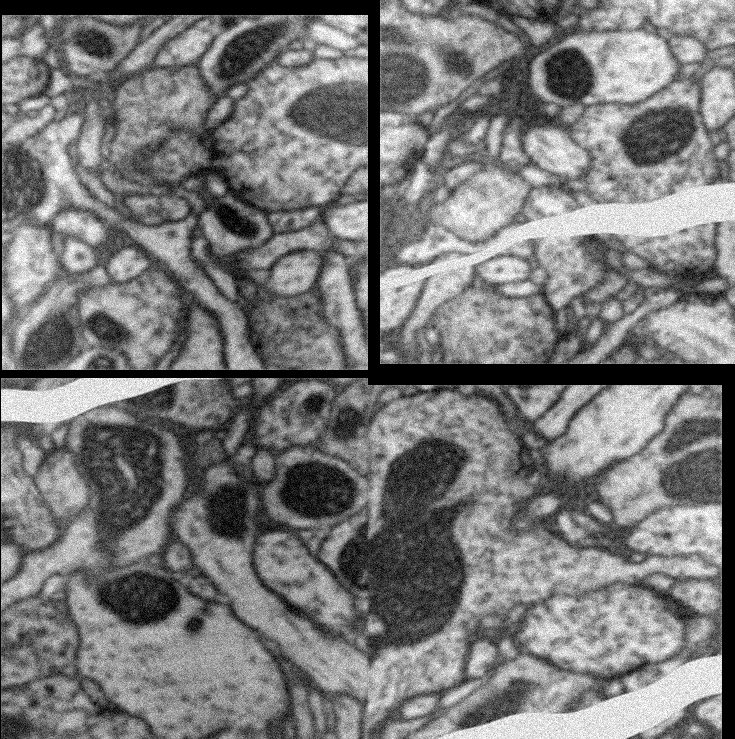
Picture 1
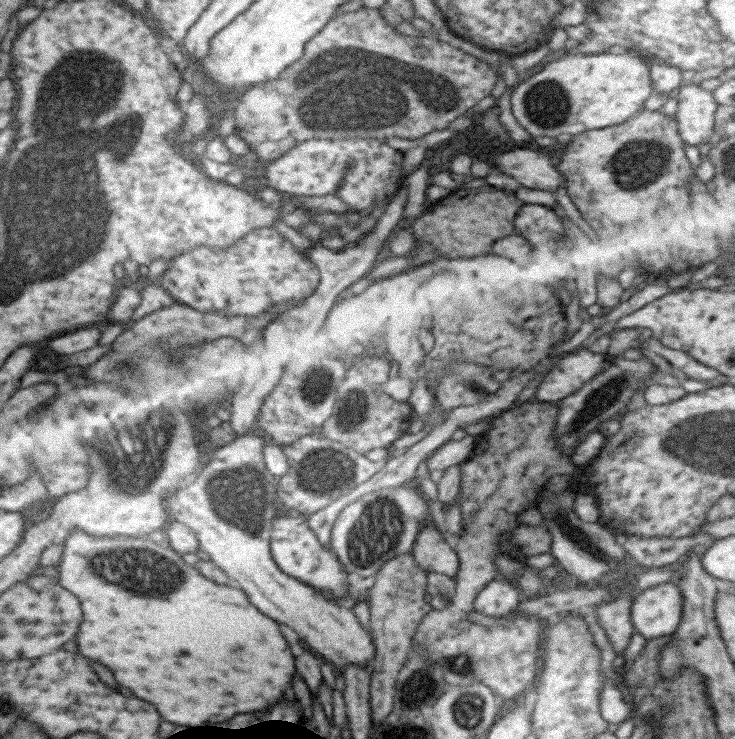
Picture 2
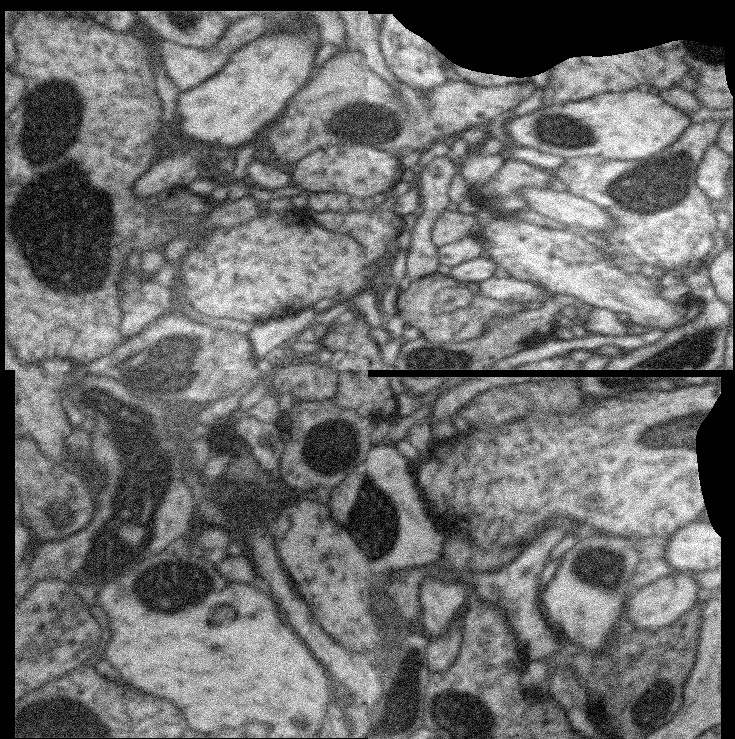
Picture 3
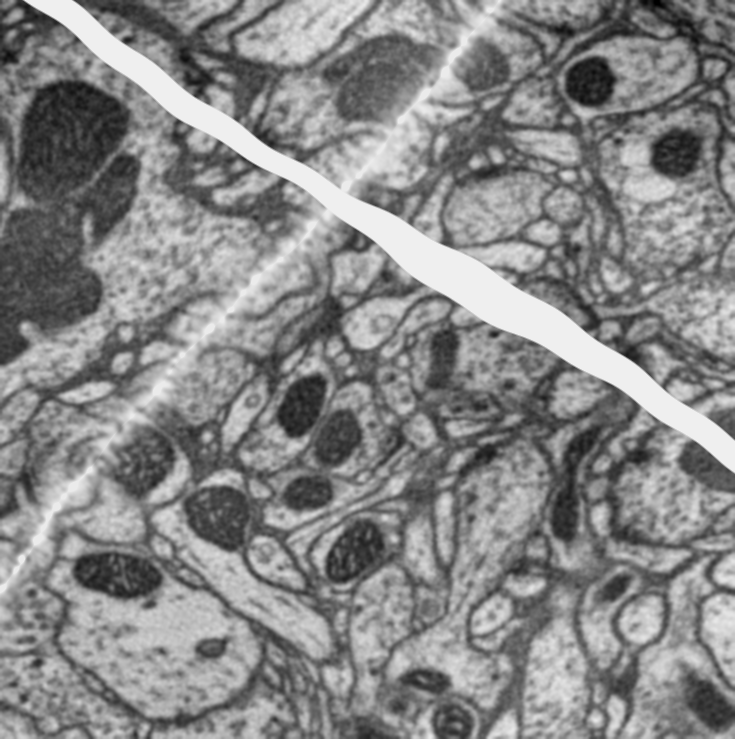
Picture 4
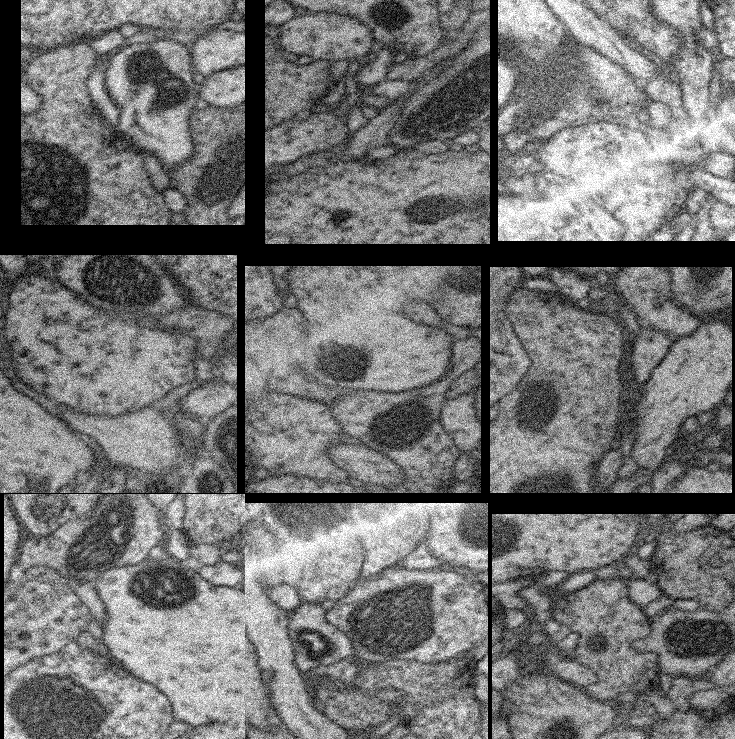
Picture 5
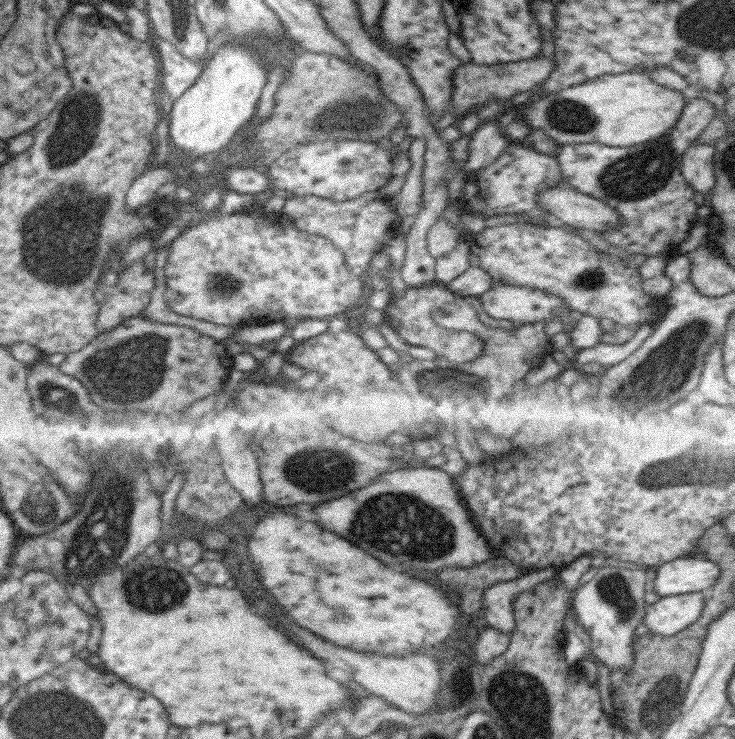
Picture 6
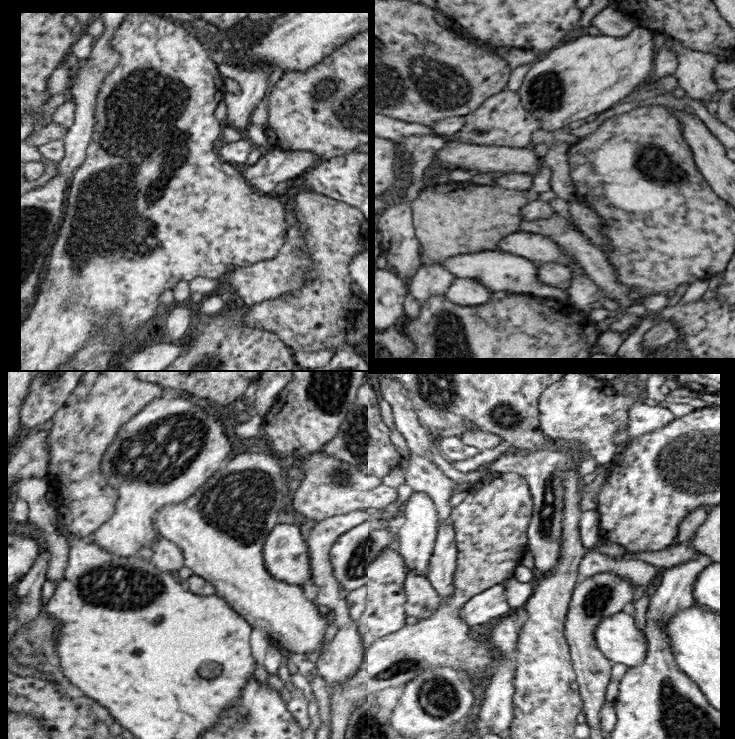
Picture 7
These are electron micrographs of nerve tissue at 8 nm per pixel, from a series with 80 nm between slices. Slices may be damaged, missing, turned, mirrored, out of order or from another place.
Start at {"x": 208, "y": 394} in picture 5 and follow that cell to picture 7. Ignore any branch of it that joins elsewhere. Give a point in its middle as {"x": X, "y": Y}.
{"x": 488, "y": 606}

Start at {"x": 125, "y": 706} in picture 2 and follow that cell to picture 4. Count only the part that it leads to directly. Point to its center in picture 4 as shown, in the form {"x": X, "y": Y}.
{"x": 44, "y": 686}

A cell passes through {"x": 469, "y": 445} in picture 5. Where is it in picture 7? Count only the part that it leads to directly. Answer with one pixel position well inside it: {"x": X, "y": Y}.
{"x": 694, "y": 73}

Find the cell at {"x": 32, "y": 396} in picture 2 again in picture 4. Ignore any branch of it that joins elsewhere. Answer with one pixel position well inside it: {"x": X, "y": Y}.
{"x": 9, "y": 461}

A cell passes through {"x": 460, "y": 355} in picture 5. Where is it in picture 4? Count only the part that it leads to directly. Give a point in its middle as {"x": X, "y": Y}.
{"x": 660, "y": 166}

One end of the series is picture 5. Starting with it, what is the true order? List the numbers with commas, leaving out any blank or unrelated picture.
5, 6, 3, 1, 2, 4, 7

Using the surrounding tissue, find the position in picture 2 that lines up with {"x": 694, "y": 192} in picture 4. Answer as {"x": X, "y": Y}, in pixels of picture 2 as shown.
{"x": 664, "y": 215}

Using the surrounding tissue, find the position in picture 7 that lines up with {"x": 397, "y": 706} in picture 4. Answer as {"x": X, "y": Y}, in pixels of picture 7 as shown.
{"x": 379, "y": 696}

